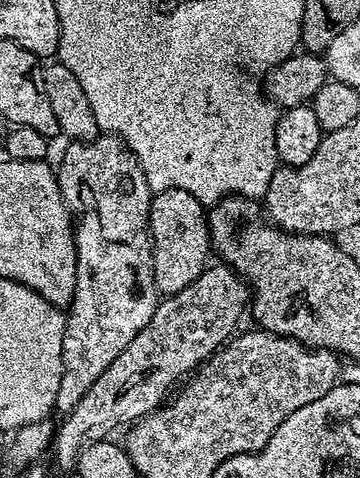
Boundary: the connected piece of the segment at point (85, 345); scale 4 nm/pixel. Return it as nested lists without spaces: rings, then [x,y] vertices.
[[[98,135],[93,141],[75,141],[66,144],[61,162],[56,162],[55,172],[61,196],[75,218],[77,238],[77,286],[68,316],[64,318],[65,330],[59,338],[60,377],[58,379],[56,412],[67,415],[87,395],[87,387],[115,363],[119,351],[147,327],[147,319],[155,311],[159,294],[153,282],[153,244],[149,238],[149,205],[153,193],[143,175],[143,167],[120,137]]]

